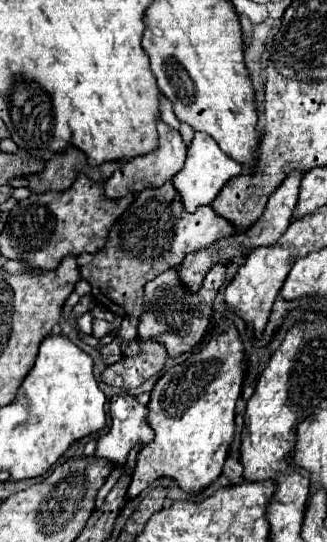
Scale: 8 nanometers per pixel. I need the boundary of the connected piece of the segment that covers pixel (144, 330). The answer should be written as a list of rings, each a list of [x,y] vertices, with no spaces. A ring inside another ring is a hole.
[[[175,267],[157,275],[153,281],[145,285],[145,295],[143,295],[145,307],[139,317],[139,339],[161,341],[169,357],[177,357],[181,353],[191,351],[207,335],[213,315],[213,299],[217,297],[221,283],[223,281],[215,281],[211,275],[207,275],[199,291],[189,291],[189,287],[181,283],[179,271]]]

